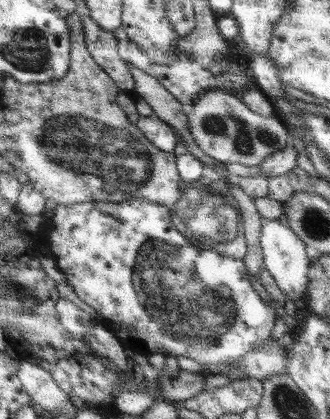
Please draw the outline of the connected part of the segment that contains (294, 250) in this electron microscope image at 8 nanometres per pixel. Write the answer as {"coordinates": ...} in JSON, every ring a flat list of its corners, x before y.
{"coordinates":[[263,220,260,230,260,247,263,266,270,276,276,281,279,289,288,299,300,300,304,298,309,281,308,272,310,260,307,256,308,248,304,242,288,226,281,224,279,220]]}

